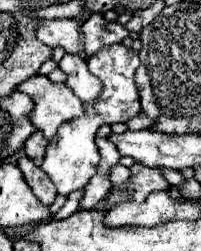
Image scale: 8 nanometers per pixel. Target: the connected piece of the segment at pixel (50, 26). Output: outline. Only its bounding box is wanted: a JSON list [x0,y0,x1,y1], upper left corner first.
[36,19,82,53]

